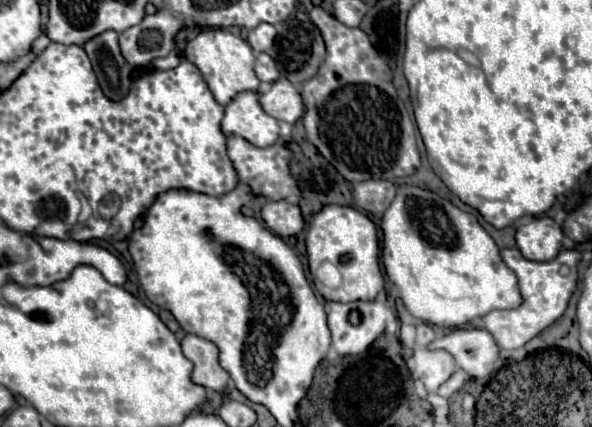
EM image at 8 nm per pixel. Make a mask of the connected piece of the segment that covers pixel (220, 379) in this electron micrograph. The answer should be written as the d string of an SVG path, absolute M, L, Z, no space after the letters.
M194 334L182 338L182 352L194 362L192 380L210 390L224 390L230 376L218 362L218 348L210 340L204 340Z

